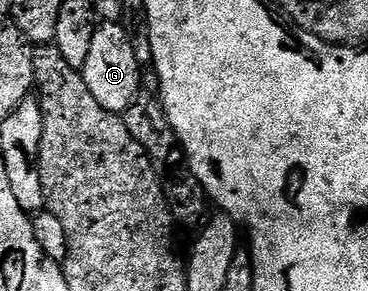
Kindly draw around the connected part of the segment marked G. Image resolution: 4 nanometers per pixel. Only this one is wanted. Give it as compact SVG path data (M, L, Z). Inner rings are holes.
M105 21L96 24L93 31L93 44L89 47L89 56L85 58L85 67L81 71L85 87L93 94L93 99L110 113L123 114L140 96L139 84L143 77L141 66L135 54L135 42L132 34L122 24Z

